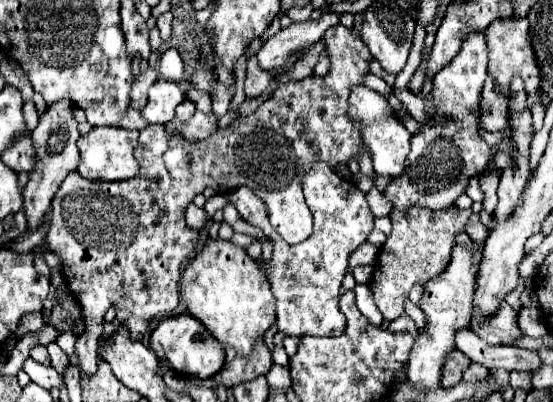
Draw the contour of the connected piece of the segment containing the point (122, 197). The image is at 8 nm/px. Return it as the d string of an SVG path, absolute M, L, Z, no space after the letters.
M339 24L325 32L325 44L327 54L331 54L331 70L327 76L319 78L313 74L301 82L279 84L253 114L237 118L229 124L229 128L219 128L205 140L187 142L179 134L167 138L167 126L161 124L141 130L137 146L141 176L137 176L137 180L125 180L125 184L105 184L103 180L85 180L77 170L65 176L55 198L51 200L49 220L43 220L49 224L43 246L61 258L61 272L67 288L83 308L85 332L77 338L75 344L81 372L93 374L97 370L97 340L103 332L103 316L111 304L117 304L117 320L131 330L133 340L143 338L149 322L155 316L167 314L177 308L181 274L185 266L195 258L199 246L199 232L191 230L185 224L185 208L205 188L227 194L245 184L265 200L271 226L283 236L285 242L299 244L301 240L311 236L313 214L309 212L309 206L305 206L301 178L317 160L323 160L333 168L335 164L347 164L353 156L357 158L359 150L363 148L359 128L347 116L347 98L349 88L353 84L361 84L363 74L369 70L367 62L371 60L363 40L355 32Z

